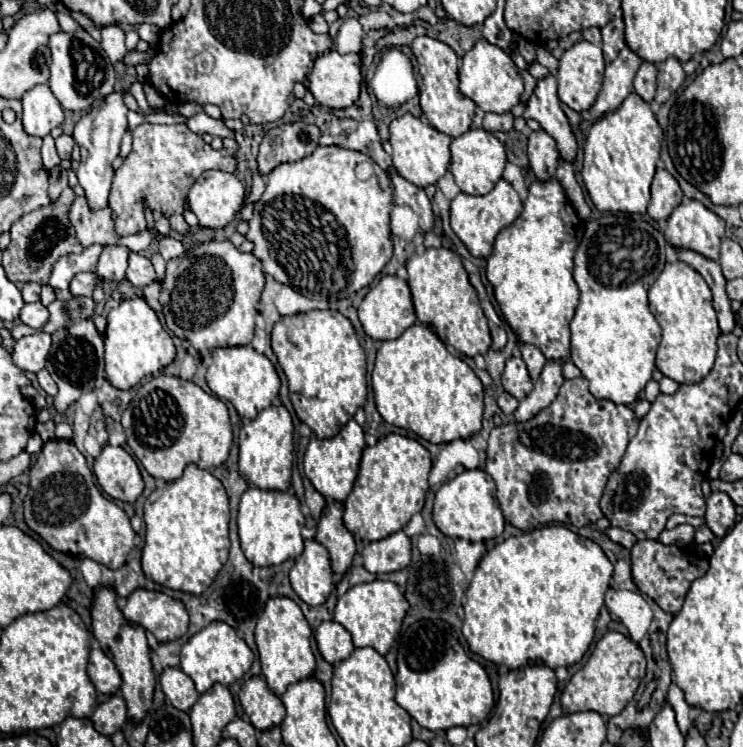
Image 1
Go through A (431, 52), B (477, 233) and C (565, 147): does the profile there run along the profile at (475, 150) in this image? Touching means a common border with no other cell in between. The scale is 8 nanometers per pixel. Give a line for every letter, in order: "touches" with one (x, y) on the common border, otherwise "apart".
A: touches (461, 134)
B: touches (484, 193)
C: apart

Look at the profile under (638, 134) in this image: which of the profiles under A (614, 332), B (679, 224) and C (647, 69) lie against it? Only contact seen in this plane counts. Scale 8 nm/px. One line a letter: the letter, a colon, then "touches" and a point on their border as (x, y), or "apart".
A: touches (623, 212)
B: apart
C: touches (641, 96)

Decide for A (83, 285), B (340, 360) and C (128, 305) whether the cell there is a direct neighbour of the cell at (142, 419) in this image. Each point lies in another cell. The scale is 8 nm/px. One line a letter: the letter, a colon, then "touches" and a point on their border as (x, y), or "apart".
A: apart
B: apart
C: touches (149, 376)

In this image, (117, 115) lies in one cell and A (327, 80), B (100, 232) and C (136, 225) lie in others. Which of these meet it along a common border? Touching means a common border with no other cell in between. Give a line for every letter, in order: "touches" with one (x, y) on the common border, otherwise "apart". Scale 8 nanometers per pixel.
A: apart
B: touches (91, 206)
C: touches (110, 188)

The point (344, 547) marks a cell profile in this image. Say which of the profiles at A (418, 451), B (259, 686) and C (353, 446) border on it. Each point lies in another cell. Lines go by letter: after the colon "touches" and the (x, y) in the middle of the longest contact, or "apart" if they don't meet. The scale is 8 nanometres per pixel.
A: touches (343, 521)
B: apart
C: touches (335, 499)

